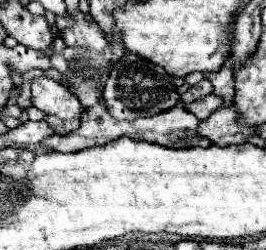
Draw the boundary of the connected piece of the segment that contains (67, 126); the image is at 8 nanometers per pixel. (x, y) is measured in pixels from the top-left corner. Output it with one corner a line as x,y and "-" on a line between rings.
46,117
46,123
52,123
52,131
58,135
68,135
72,131
76,131
80,127
80,119
72,119
72,121
62,121
58,117

